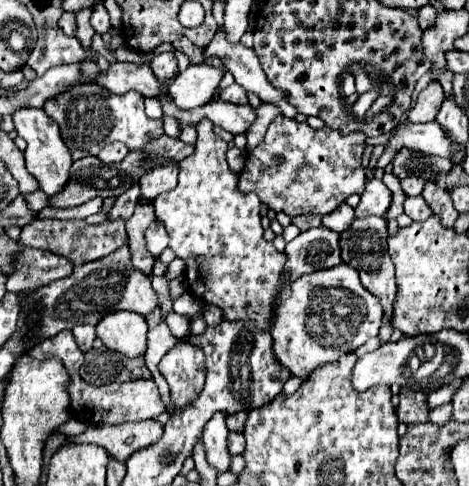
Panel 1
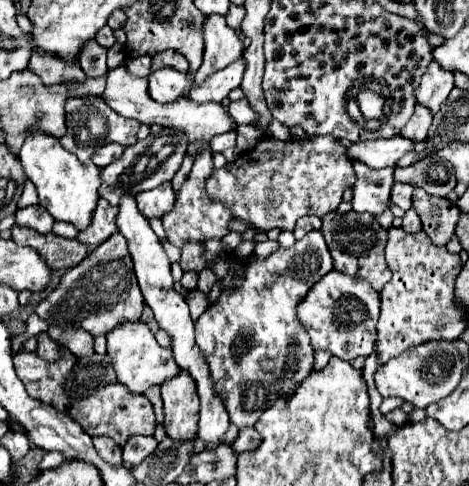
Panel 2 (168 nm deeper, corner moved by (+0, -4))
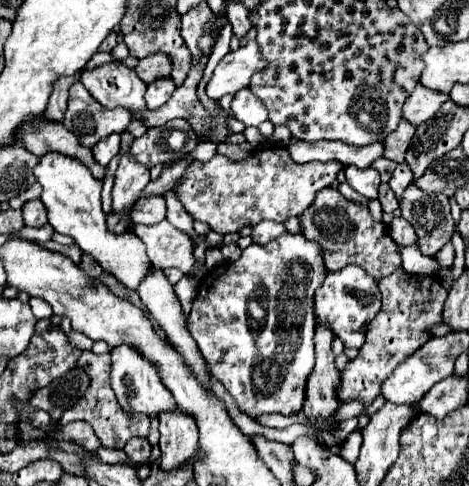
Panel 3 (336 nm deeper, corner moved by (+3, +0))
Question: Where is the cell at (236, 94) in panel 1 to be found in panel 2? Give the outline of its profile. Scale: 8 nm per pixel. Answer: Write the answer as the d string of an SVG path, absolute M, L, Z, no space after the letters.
M246 98L242 100L232 100L228 106L232 118L236 118L238 124L252 124L254 122L254 110L250 108L250 104L246 102Z

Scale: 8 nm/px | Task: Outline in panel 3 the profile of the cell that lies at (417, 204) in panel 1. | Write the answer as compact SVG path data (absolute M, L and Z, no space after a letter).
M401 216L393 218L393 222L389 224L389 234L397 246L411 246L417 242L413 226L409 222L405 222Z

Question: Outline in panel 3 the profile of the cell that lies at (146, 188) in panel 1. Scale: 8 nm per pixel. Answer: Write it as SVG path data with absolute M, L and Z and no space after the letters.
M147 196L139 198L131 210L131 220L137 224L159 224L165 220L165 198L163 196Z

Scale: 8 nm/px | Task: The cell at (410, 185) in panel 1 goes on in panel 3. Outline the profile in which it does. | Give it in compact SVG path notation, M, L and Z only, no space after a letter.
M389 184L379 186L379 202L381 202L383 212L395 212L399 208L399 202L395 200L395 194Z

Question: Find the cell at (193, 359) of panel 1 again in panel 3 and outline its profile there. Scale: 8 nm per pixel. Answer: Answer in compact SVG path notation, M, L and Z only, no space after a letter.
M183 412L163 414L159 418L161 426L161 440L159 450L161 456L157 458L159 470L175 470L181 468L197 454L197 426L193 418L187 418Z

